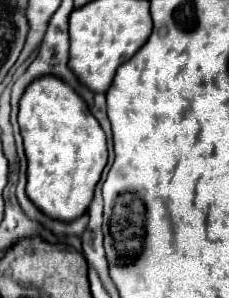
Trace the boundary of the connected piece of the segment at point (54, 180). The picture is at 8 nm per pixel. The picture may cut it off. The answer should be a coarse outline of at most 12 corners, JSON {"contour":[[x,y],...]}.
{"contour":[[55,75],[19,101],[27,195],[49,217],[85,213],[105,133]]}

